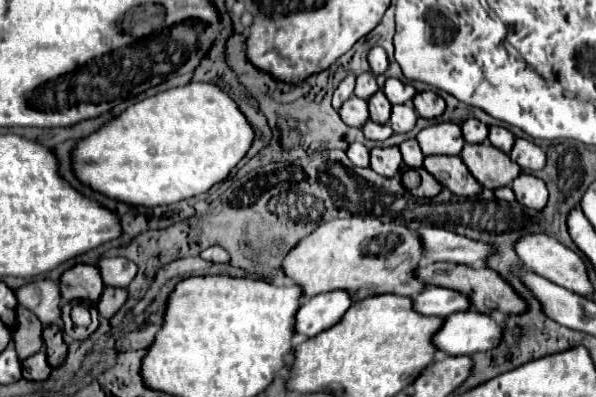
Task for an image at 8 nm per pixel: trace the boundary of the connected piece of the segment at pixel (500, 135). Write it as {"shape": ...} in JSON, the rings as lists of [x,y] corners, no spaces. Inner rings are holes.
{"shape":[[[491,126],[489,128],[489,142],[495,148],[503,150],[505,154],[509,154],[511,148],[513,148],[513,144],[515,144],[515,136],[507,128],[503,128],[503,126]]]}

